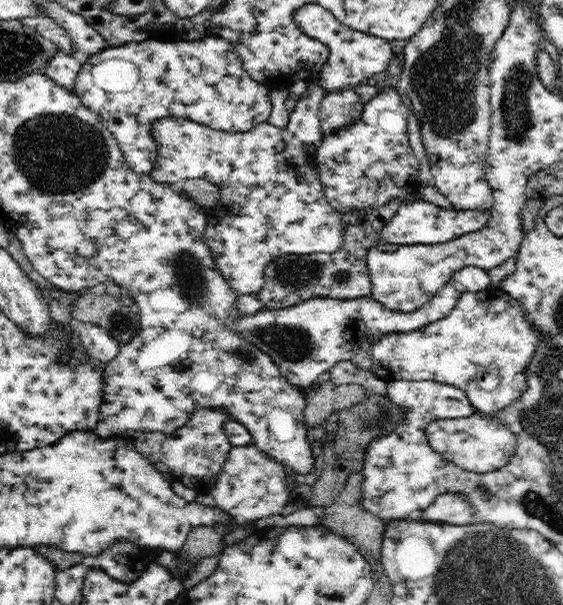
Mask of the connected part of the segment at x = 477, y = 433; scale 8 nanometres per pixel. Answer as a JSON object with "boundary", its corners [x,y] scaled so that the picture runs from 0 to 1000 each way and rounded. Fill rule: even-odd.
{"boundary":[[[769,693],[753,712],[762,739],[808,770],[837,780],[872,780],[897,770],[915,747],[915,719],[885,704],[876,693],[798,693],[773,698]]]}

